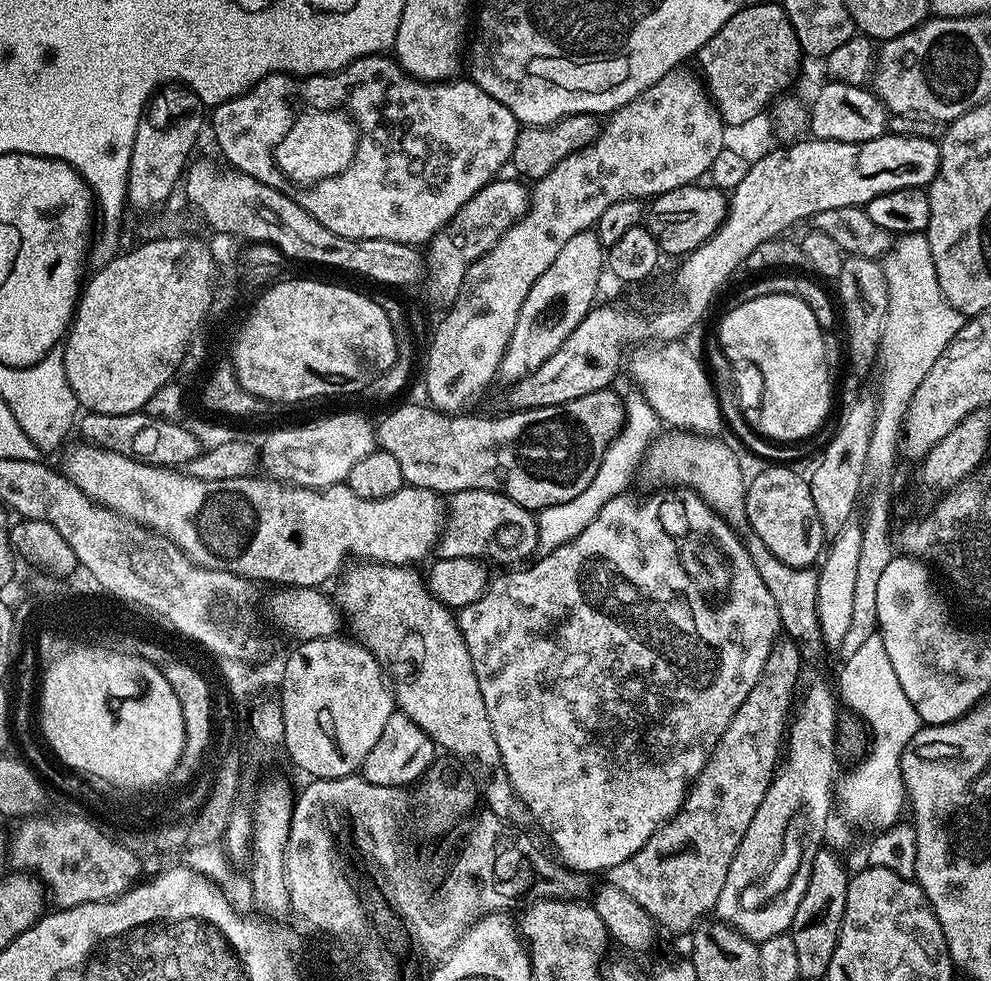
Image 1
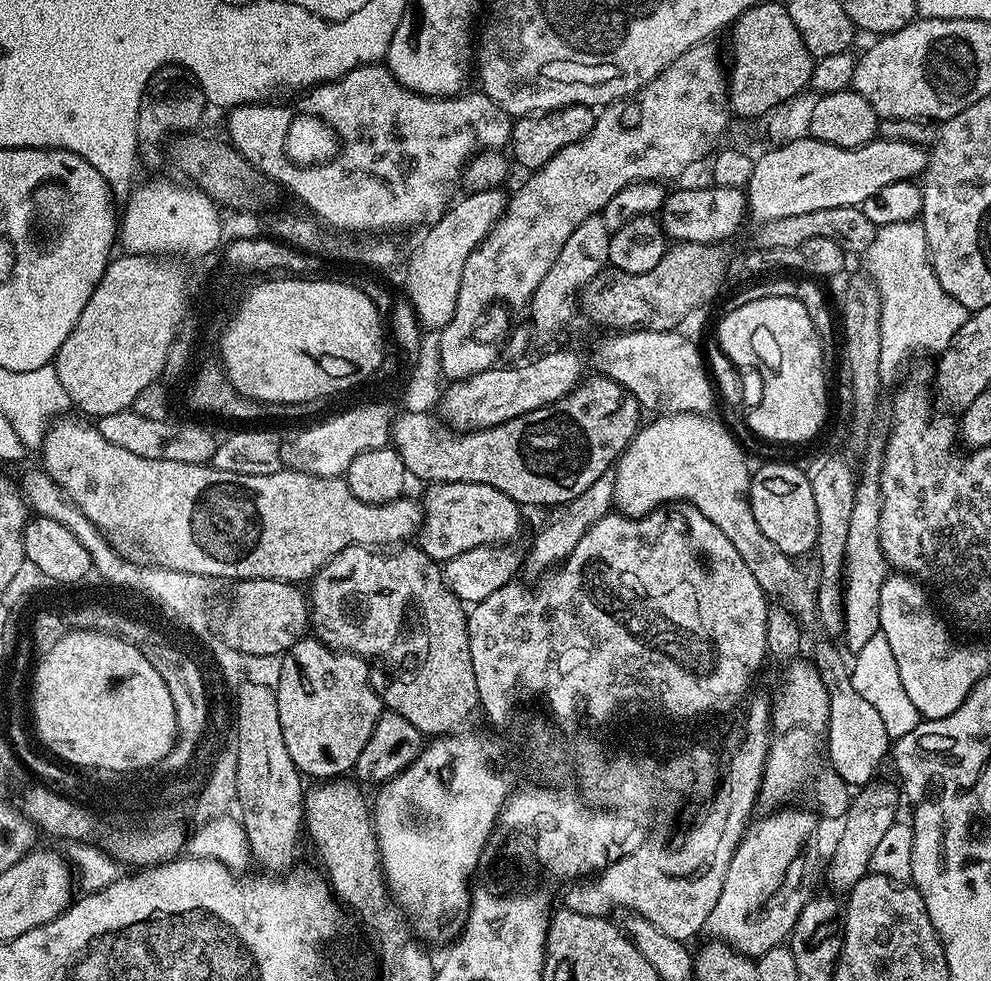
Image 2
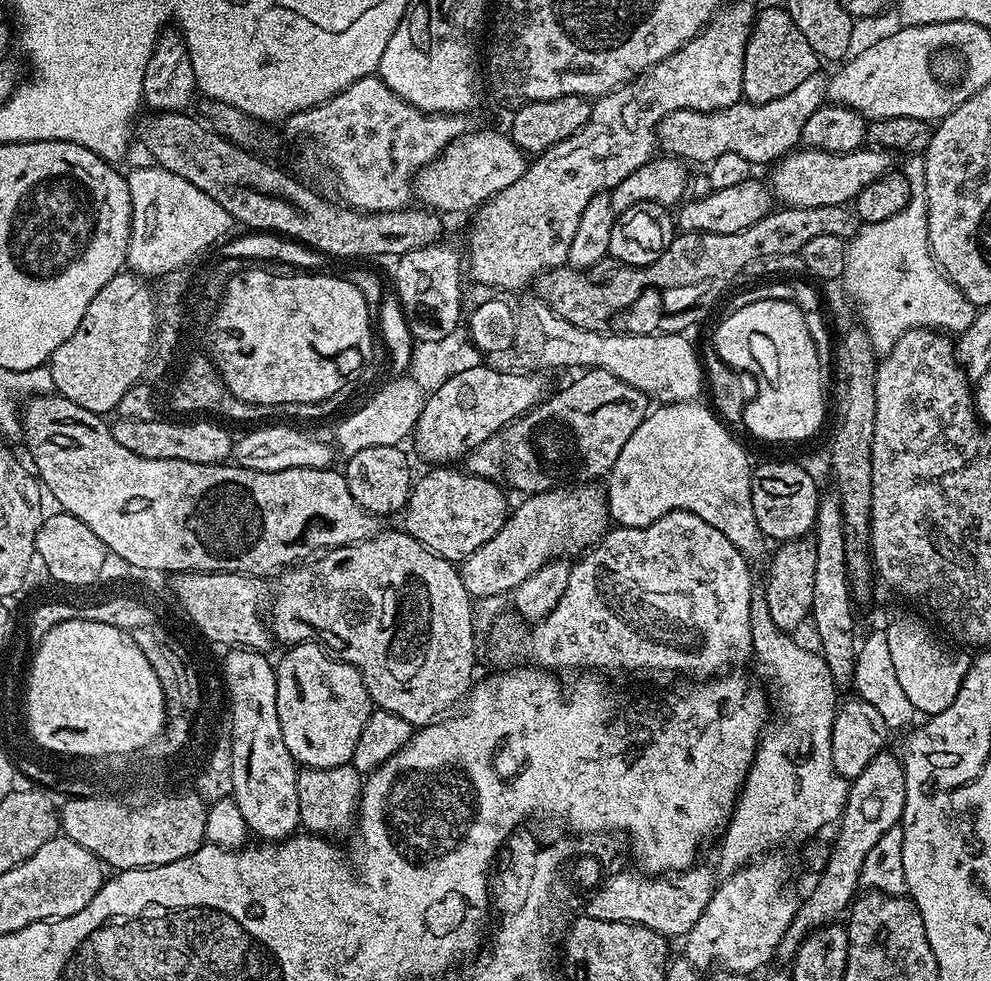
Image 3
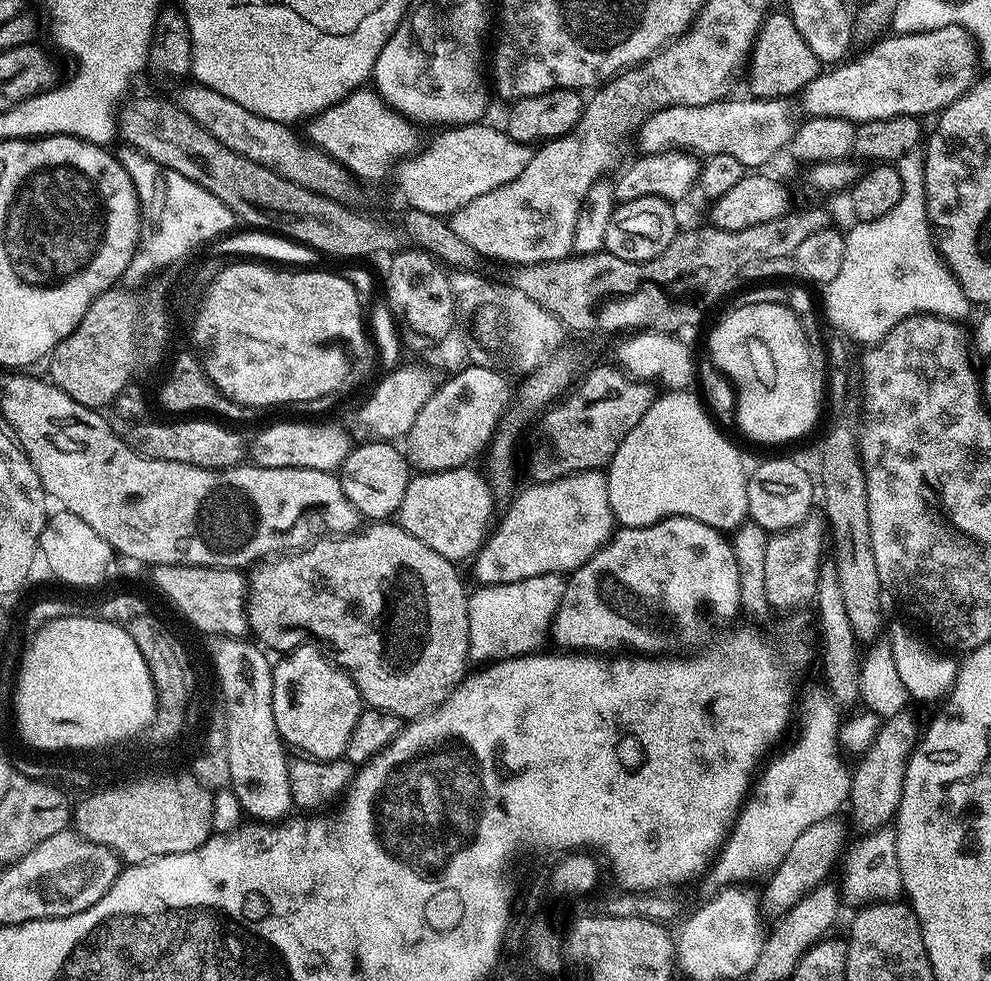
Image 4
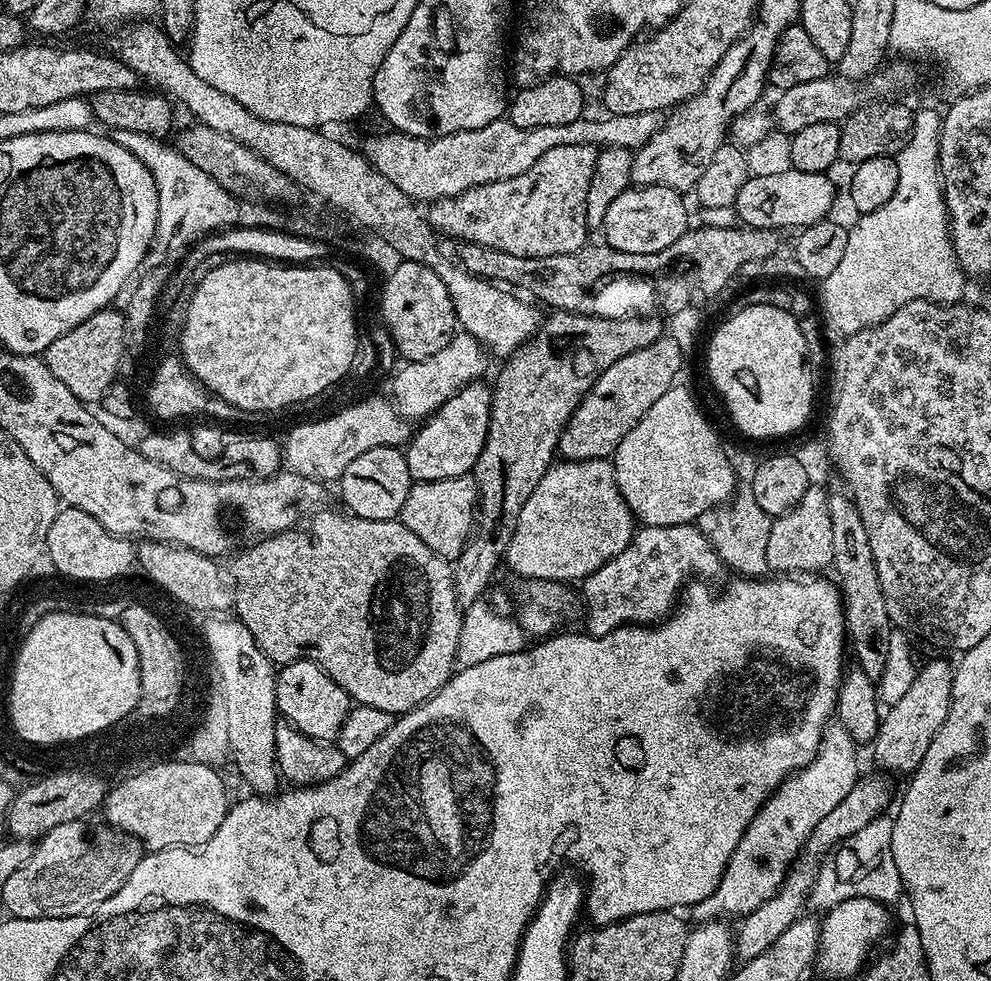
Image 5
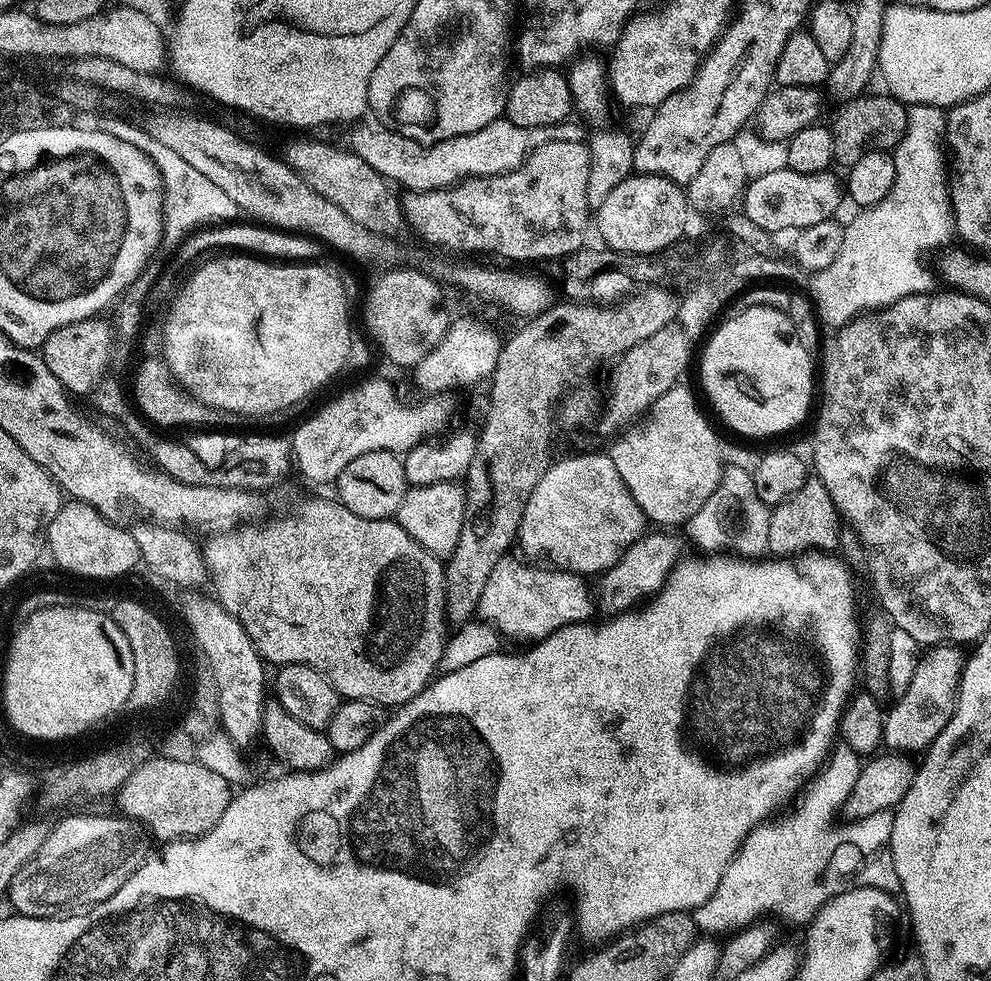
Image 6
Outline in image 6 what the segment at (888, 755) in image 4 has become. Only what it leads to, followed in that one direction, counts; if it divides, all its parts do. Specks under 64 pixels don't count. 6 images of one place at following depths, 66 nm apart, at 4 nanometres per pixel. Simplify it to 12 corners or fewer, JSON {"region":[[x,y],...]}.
{"region":[[965,653],[919,657],[884,718],[884,744],[923,753],[950,722]]}

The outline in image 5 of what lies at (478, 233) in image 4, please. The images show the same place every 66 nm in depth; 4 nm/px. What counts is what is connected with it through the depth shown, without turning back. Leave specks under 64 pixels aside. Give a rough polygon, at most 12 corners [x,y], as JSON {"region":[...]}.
{"region":[[597,149],[431,201],[441,237],[506,254],[584,247]]}

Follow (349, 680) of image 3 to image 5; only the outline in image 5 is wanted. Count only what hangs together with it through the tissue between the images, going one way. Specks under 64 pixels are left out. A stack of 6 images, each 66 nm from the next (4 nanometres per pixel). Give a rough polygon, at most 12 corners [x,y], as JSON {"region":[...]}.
{"region":[[307,658],[276,672],[276,711],[335,741],[350,697]]}

